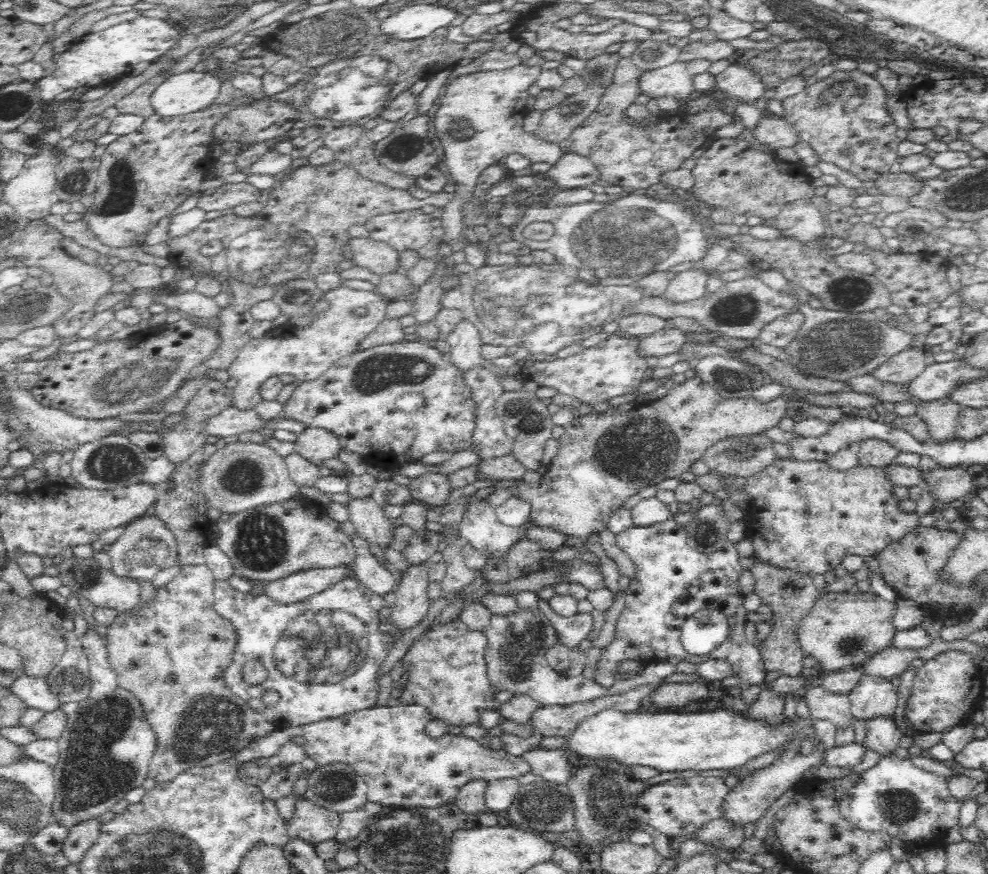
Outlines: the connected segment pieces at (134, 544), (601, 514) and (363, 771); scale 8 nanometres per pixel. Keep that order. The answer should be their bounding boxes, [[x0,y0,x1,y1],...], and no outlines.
[[107,513,176,577],[511,376,788,539],[233,704,532,809]]

